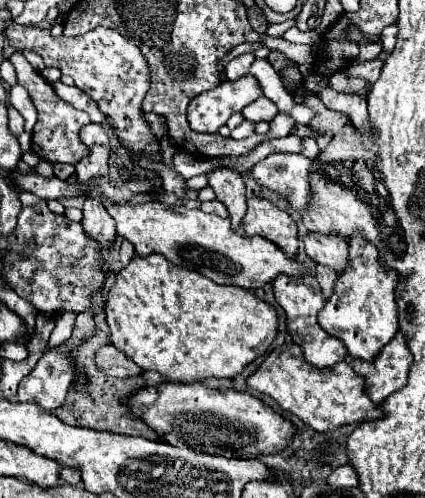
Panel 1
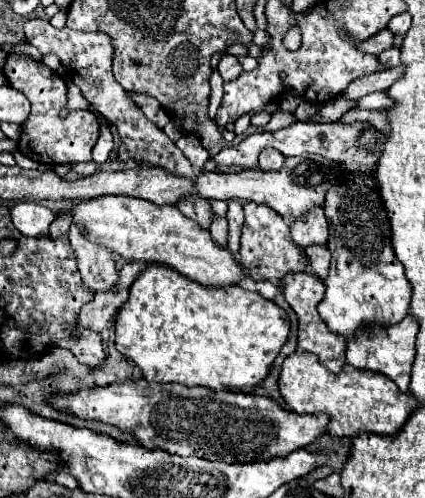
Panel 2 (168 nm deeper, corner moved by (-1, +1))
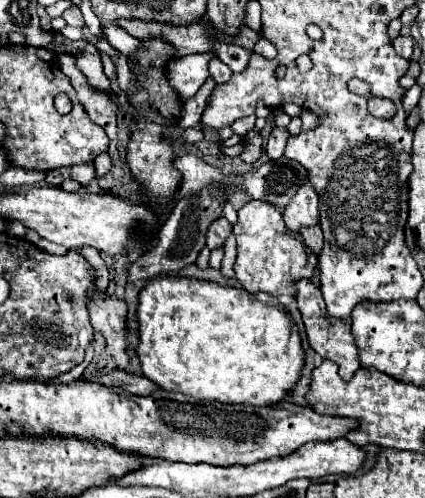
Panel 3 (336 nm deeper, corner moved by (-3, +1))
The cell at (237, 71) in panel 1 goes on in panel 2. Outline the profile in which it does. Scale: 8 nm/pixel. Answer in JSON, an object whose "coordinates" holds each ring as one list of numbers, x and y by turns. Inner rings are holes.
{"coordinates":[[223,55,217,69,219,69,219,75,223,77,223,81,233,81,241,73,241,65,239,65,237,57,233,57,233,55]]}

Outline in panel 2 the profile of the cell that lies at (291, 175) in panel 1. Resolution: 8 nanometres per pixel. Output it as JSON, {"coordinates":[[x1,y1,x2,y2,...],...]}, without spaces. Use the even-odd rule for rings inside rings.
{"coordinates":[[263,149,259,153,259,167,263,171,273,171,273,169,281,169,281,165,285,163,285,157,277,151,277,149]]}

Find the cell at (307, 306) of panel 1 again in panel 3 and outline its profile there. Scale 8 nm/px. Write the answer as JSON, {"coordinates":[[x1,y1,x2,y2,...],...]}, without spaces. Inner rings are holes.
{"coordinates":[[299,279,299,281,295,283,295,289,297,289,295,301,297,301,297,307,299,307,301,315,303,315,303,323,305,323,305,331,307,331,307,339,309,339,311,349,315,349,323,359,331,359,333,363,337,363,337,365,339,365,339,375,341,375,343,379,351,379,353,373,355,373,361,365,359,365,359,359,357,359,357,347,355,347,353,335,351,335,349,321,333,319,333,317,327,315,323,295,321,295,319,287,317,287,313,281,309,281,309,279]]}

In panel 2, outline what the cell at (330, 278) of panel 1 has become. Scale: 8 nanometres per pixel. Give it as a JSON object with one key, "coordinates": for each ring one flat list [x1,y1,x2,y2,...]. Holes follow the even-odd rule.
{"coordinates":[[311,245,309,249,305,249,305,255,309,257,315,275,323,279,329,273,329,261,331,261,329,249,325,245]]}

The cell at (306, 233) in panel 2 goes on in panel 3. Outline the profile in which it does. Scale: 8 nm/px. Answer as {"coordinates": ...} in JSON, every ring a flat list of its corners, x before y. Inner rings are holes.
{"coordinates":[[311,183,299,187,297,195,283,211,283,221,293,233,299,233,301,229,319,223,319,197]]}

